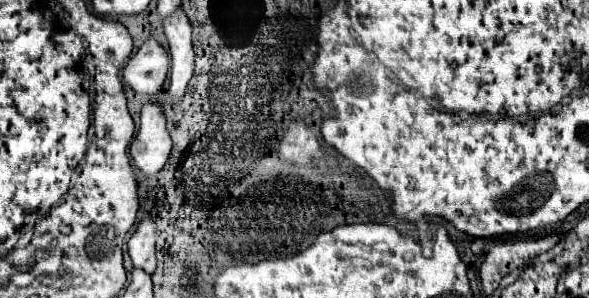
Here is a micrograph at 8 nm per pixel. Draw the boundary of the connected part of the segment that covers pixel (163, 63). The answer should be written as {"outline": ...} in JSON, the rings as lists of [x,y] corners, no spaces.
{"outline":[[[148,39],[124,67],[124,81],[134,93],[152,99],[164,85],[170,69],[170,57],[156,39]]]}

